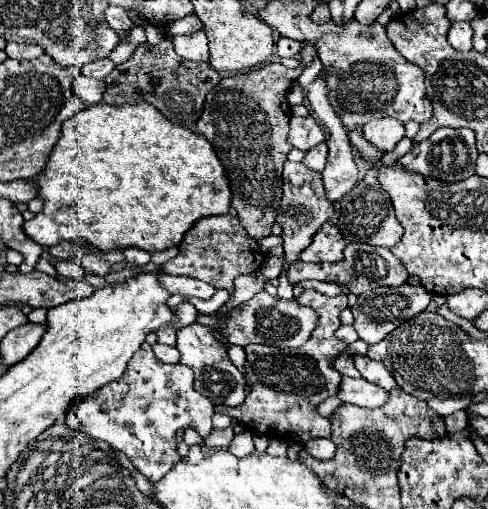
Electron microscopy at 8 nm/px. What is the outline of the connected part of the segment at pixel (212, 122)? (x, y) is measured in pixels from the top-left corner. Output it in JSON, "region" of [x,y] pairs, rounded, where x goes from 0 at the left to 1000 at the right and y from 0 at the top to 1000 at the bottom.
{"region":[[[621,83],[617,132],[609,132],[609,136],[588,136],[576,124],[547,124],[547,128],[518,136],[518,139],[457,151],[453,163],[445,163],[445,171],[436,171],[424,183],[416,222],[404,238],[404,261],[424,269],[436,281],[449,312],[457,316],[461,332],[465,332],[465,348],[469,348],[473,375],[477,375],[473,403],[486,415],[494,442],[502,446],[510,466],[518,466],[523,473],[555,462],[555,446],[564,438],[564,426],[576,415],[572,411],[576,387],[580,387],[576,336],[580,336],[580,320],[588,316],[588,301],[600,293],[600,285],[588,277],[592,234],[596,234],[596,206],[588,198],[588,183],[600,171],[600,163],[609,159],[609,151],[621,143],[621,136],[633,132],[645,112],[650,112],[645,90],[633,83]]]}

